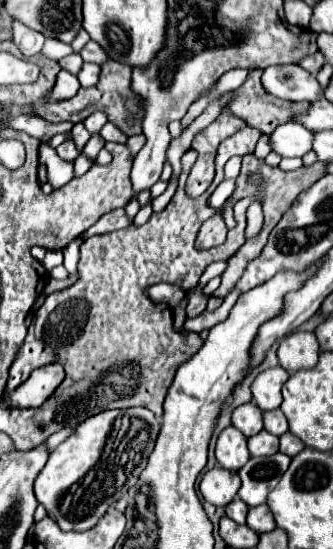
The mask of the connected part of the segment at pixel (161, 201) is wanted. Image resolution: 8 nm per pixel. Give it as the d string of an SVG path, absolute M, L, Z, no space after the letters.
M175 176L175 178L171 178L171 180L169 180L169 186L167 186L167 190L165 190L161 196L157 196L157 198L153 200L153 210L155 210L155 212L163 210L163 208L169 204L169 200L173 198L175 190L177 190L177 176Z

